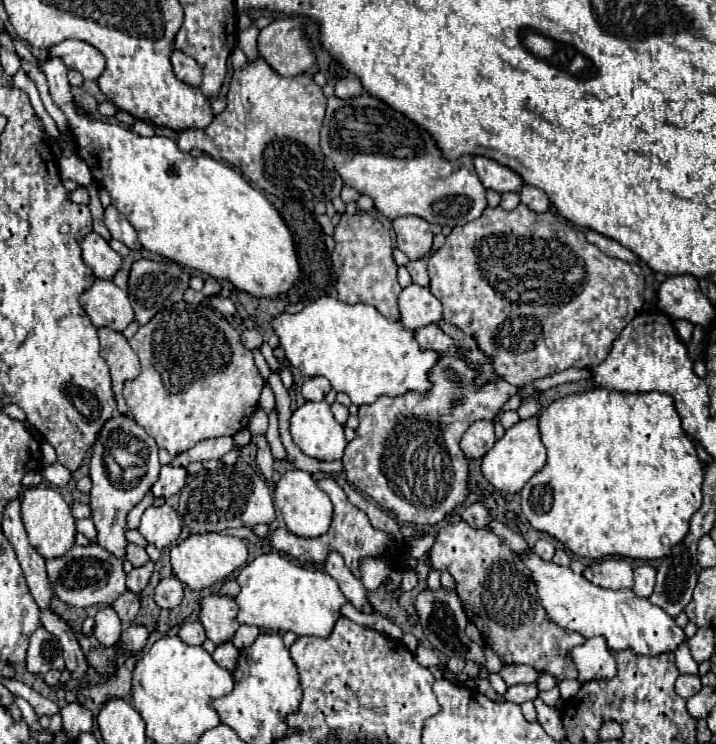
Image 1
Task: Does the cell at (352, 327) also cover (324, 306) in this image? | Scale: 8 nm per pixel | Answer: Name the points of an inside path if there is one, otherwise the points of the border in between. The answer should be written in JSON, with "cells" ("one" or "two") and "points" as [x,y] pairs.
{"cells":"one","points":[[346,326]]}

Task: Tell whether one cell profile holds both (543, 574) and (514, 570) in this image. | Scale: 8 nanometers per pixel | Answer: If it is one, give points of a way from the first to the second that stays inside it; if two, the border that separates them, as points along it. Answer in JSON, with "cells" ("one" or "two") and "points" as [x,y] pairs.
{"cells":"two","points":[[520,555],[522,562],[532,571],[542,606],[546,609],[547,615],[555,623],[558,623],[558,626],[565,628],[567,631]]}

